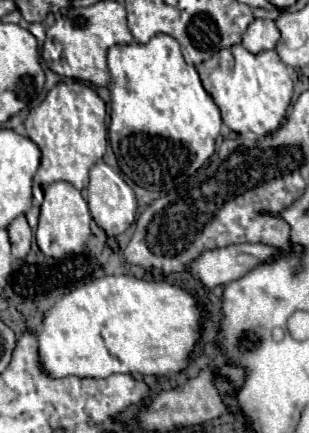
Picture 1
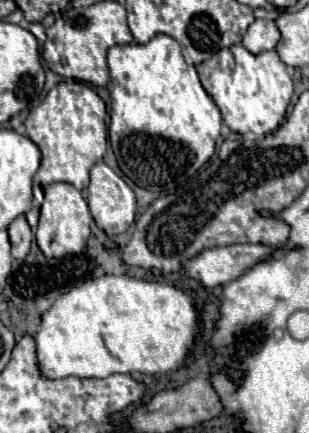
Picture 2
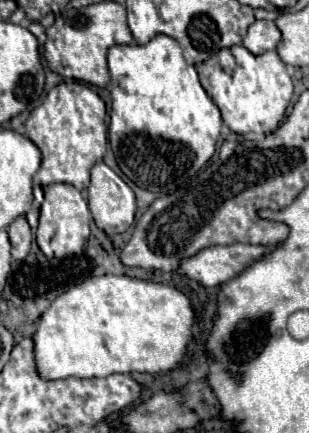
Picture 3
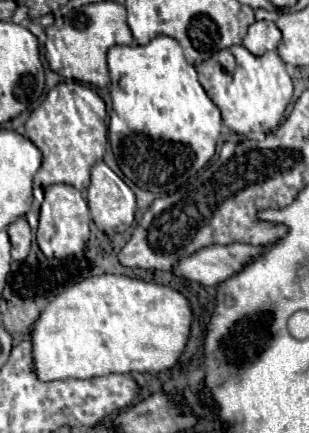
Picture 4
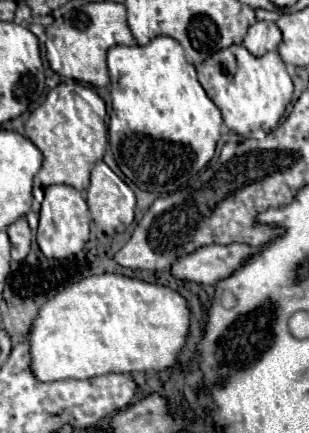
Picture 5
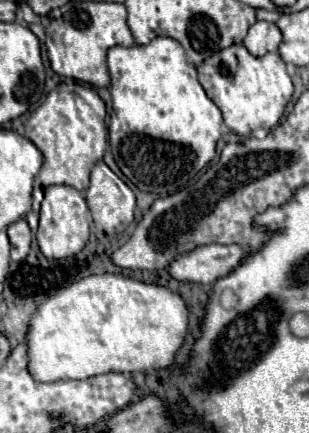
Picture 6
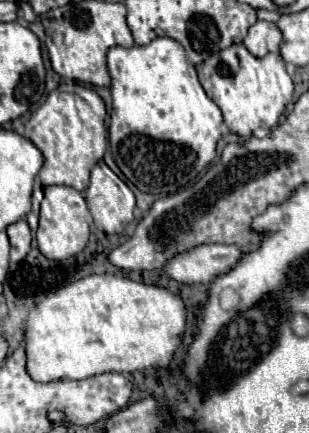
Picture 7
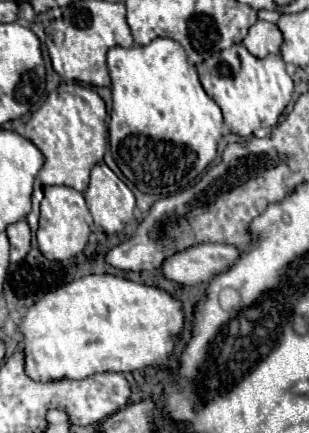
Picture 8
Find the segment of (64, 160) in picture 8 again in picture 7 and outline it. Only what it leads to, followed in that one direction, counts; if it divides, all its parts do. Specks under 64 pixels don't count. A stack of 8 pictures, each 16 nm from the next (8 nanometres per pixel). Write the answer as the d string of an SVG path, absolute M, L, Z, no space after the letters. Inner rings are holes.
M62 82L54 92L48 94L46 102L30 116L26 122L26 138L44 154L44 166L35 180L35 186L44 189L50 184L64 184L76 190L86 190L90 180L90 170L102 160L108 144L106 128L106 106L94 88Z

